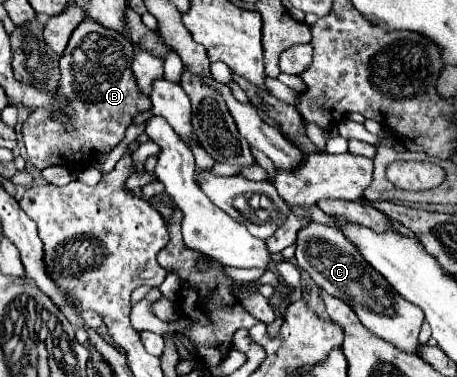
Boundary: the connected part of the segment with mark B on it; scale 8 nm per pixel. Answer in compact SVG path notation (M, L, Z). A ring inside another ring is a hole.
M85 19L73 31L67 49L61 55L59 95L71 99L71 105L61 109L61 113L77 119L77 135L69 135L55 119L51 119L49 111L31 113L23 123L23 141L29 161L37 169L63 165L77 171L121 143L133 115L151 107L149 97L145 97L145 93L137 87L137 79L131 71L133 55L135 49L127 35L101 27L101 23L95 23L93 19Z

